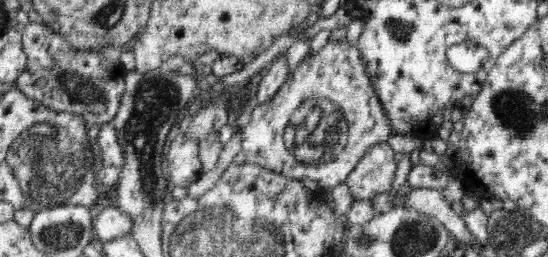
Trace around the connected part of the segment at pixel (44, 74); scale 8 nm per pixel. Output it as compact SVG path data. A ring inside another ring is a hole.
M38 20L30 21L24 28L22 42L27 65L16 80L16 87L28 98L59 113L82 115L88 127L113 120L126 90L125 76L129 73L122 63L107 61L98 49L74 49L58 32Z

